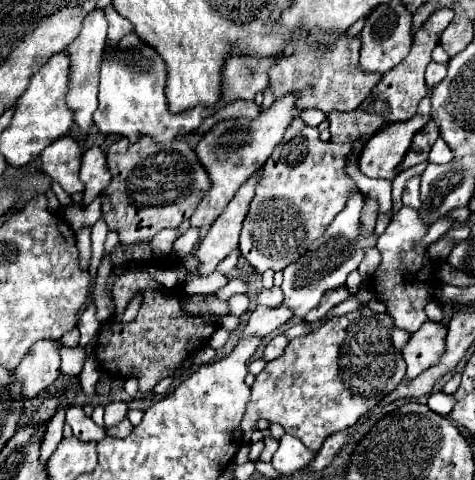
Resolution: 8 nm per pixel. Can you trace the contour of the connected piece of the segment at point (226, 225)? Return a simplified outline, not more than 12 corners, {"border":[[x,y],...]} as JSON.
{"border":[[247,180],[213,222],[193,256],[193,274],[209,276],[239,248],[239,232],[255,194]]}

